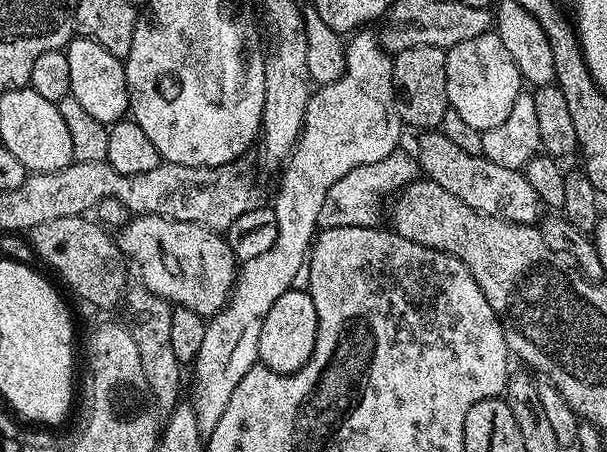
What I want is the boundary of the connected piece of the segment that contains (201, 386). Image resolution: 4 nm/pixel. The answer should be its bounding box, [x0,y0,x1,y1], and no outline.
[190,29,401,436]

